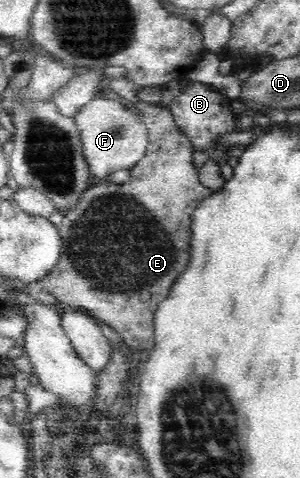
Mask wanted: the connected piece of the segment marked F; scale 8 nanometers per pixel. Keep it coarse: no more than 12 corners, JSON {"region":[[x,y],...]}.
{"region":[[95,96],[75,124],[95,181],[131,171],[149,149],[147,126]]}

